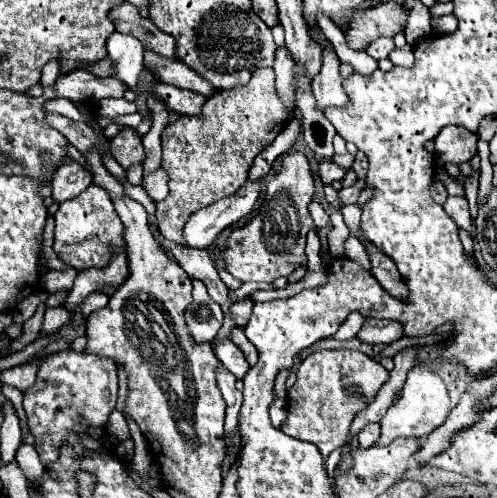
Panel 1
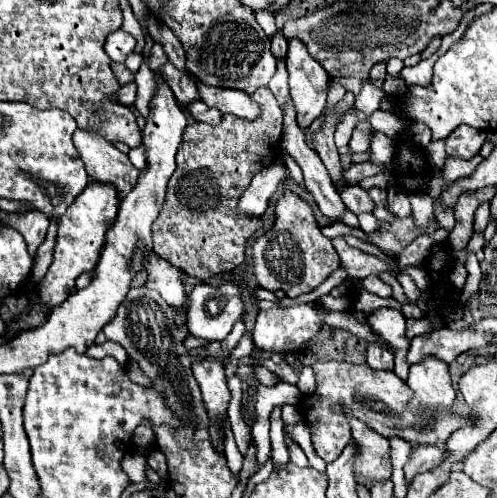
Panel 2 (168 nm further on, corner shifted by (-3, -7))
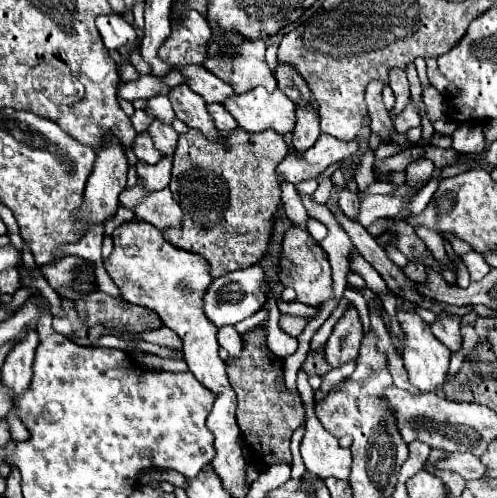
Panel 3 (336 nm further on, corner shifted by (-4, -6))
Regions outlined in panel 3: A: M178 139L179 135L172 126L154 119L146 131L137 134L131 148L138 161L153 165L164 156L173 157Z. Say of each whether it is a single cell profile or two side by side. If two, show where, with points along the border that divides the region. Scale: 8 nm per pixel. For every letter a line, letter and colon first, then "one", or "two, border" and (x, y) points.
A: two, border (147, 131), (152, 144), (164, 155)

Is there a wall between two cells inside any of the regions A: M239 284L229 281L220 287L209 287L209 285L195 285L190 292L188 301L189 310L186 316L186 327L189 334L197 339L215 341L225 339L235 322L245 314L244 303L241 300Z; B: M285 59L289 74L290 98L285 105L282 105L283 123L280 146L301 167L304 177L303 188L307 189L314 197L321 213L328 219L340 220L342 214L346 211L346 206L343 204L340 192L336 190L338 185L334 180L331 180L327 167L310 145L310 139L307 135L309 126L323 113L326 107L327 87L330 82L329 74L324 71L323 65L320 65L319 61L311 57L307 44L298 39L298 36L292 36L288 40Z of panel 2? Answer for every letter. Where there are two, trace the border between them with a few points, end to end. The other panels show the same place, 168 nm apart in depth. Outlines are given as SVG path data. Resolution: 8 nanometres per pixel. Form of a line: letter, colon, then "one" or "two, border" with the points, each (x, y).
A: one
B: two, border (290, 98), (294, 104), (296, 122), (306, 131)

